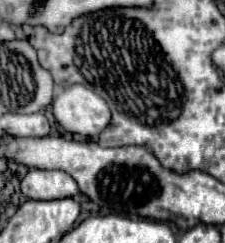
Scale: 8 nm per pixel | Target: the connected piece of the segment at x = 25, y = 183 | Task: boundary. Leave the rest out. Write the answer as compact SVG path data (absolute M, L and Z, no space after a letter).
M31 169L21 179L23 195L31 199L51 201L51 199L65 199L79 195L77 181L65 171L45 171L45 169Z

